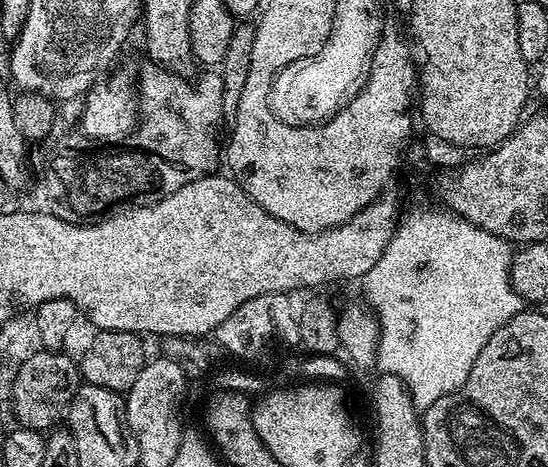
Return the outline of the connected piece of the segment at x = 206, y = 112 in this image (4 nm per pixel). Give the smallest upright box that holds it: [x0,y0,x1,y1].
[132,64,223,177]

